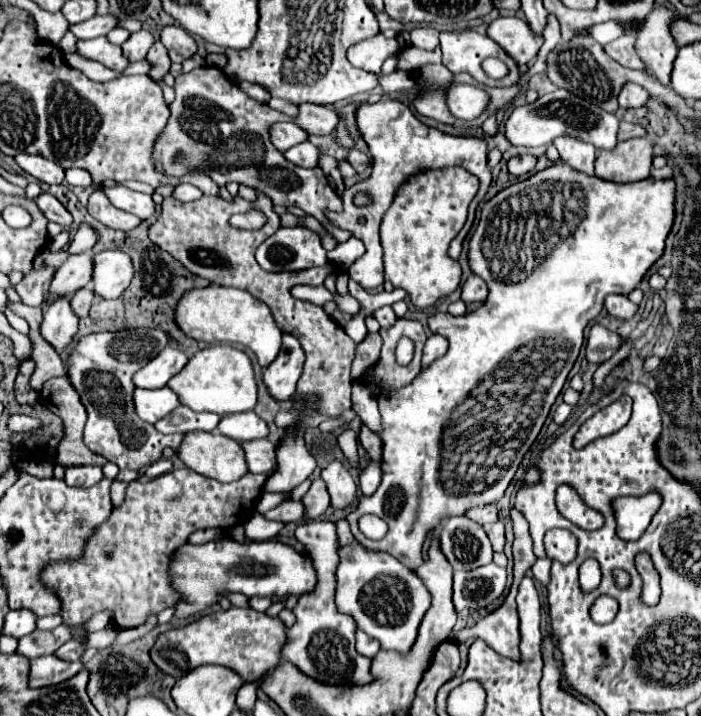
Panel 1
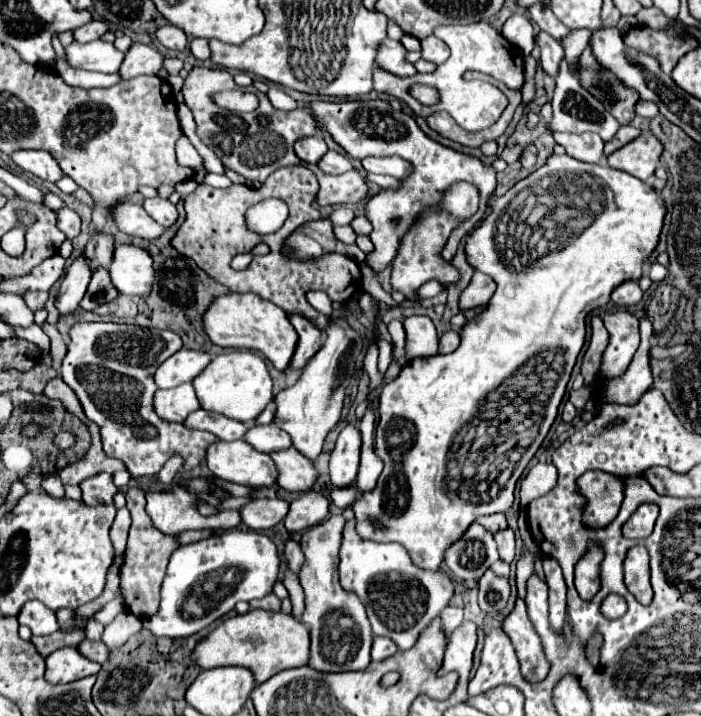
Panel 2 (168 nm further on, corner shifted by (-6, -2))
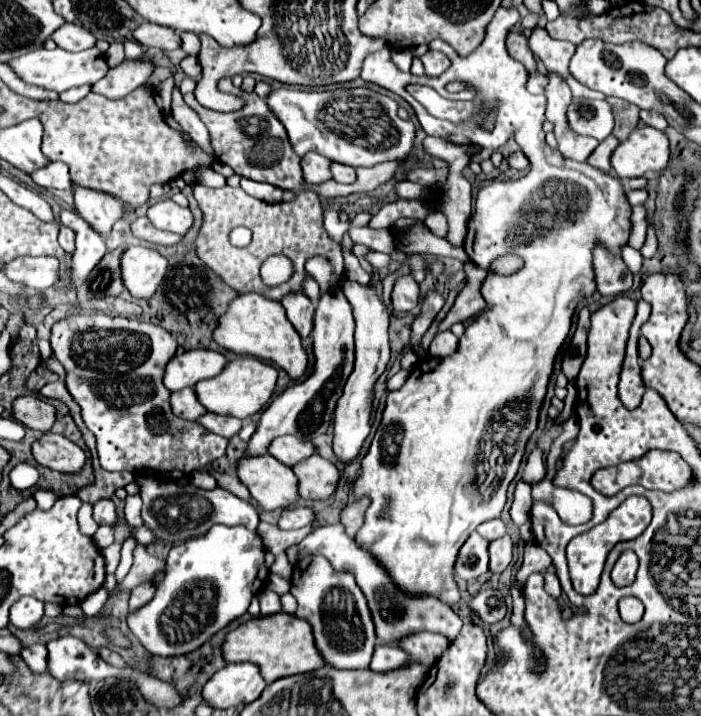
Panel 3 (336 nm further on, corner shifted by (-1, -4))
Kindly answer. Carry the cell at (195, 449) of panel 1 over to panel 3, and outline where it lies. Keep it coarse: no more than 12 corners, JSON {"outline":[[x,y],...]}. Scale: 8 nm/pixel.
{"outline":[[271,455],[237,459],[235,473],[267,511],[299,499],[291,467]]}

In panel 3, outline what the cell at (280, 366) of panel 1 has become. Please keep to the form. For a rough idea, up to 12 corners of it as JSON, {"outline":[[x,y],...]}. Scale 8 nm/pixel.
{"outline":[[303,293],[283,297],[291,325],[307,339],[313,331],[315,303]]}

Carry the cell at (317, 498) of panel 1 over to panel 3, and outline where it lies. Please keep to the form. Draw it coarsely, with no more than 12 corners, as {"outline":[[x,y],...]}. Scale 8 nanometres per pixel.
{"outline":[[291,507],[281,513],[279,529],[311,525],[311,507]]}

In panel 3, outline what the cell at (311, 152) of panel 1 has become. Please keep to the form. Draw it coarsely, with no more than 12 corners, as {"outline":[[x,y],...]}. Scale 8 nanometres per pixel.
{"outline":[[331,163],[331,175],[339,183],[355,179],[353,167]]}

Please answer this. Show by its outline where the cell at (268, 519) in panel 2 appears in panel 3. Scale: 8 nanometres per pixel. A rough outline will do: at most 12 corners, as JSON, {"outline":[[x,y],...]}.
{"outline":[[141,477],[141,517],[177,545],[213,525],[255,531],[257,509],[223,487]]}

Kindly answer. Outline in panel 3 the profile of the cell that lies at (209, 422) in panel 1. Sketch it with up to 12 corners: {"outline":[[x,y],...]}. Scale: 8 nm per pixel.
{"outline":[[205,413],[199,425],[215,435],[231,439],[243,421]]}

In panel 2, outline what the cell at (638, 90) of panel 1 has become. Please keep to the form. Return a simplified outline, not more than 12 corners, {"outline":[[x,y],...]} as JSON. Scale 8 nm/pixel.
{"outline":[[638,101],[636,113],[654,119],[658,107],[652,101]]}

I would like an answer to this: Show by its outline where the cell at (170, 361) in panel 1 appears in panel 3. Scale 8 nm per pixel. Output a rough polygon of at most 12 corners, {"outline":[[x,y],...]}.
{"outline":[[189,349],[165,369],[169,391],[215,377],[227,359],[219,351]]}

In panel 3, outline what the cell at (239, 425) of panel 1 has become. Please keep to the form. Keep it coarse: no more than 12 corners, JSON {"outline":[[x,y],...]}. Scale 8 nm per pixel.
{"outline":[[277,437],[269,443],[271,453],[283,465],[313,455],[311,441]]}

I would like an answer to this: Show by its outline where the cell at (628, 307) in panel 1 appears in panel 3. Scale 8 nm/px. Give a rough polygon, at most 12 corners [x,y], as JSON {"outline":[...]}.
{"outline":[[595,249],[597,291],[617,297],[633,275],[621,257]]}

